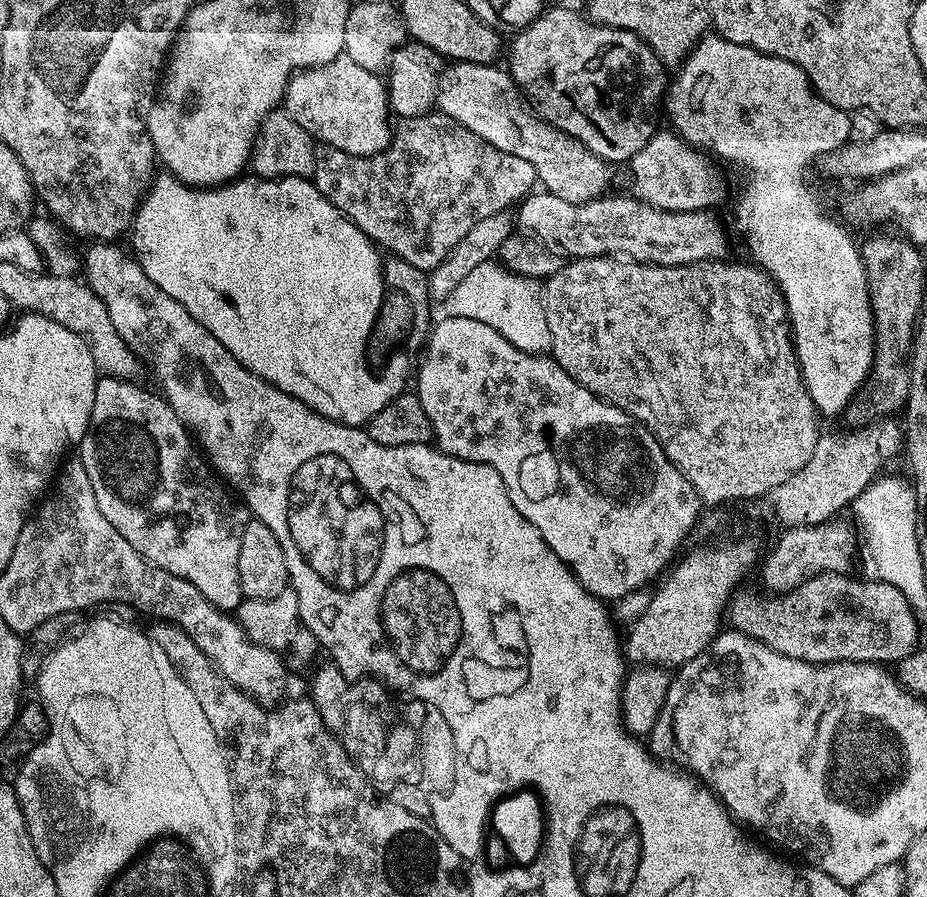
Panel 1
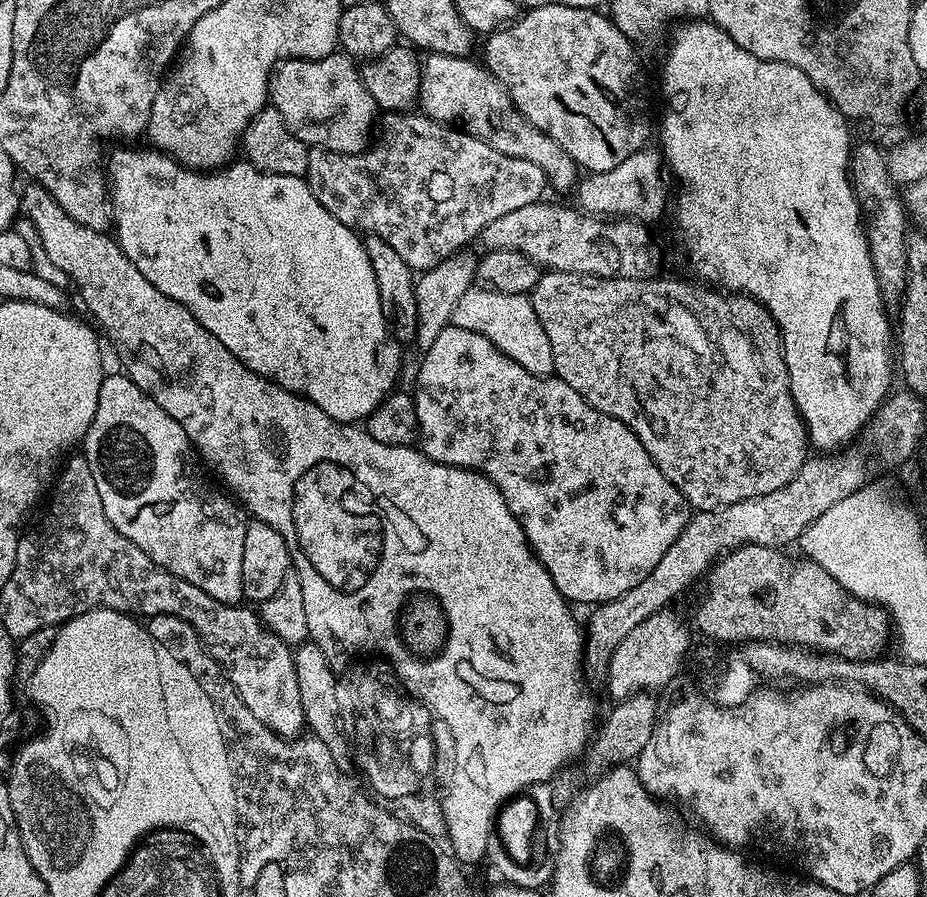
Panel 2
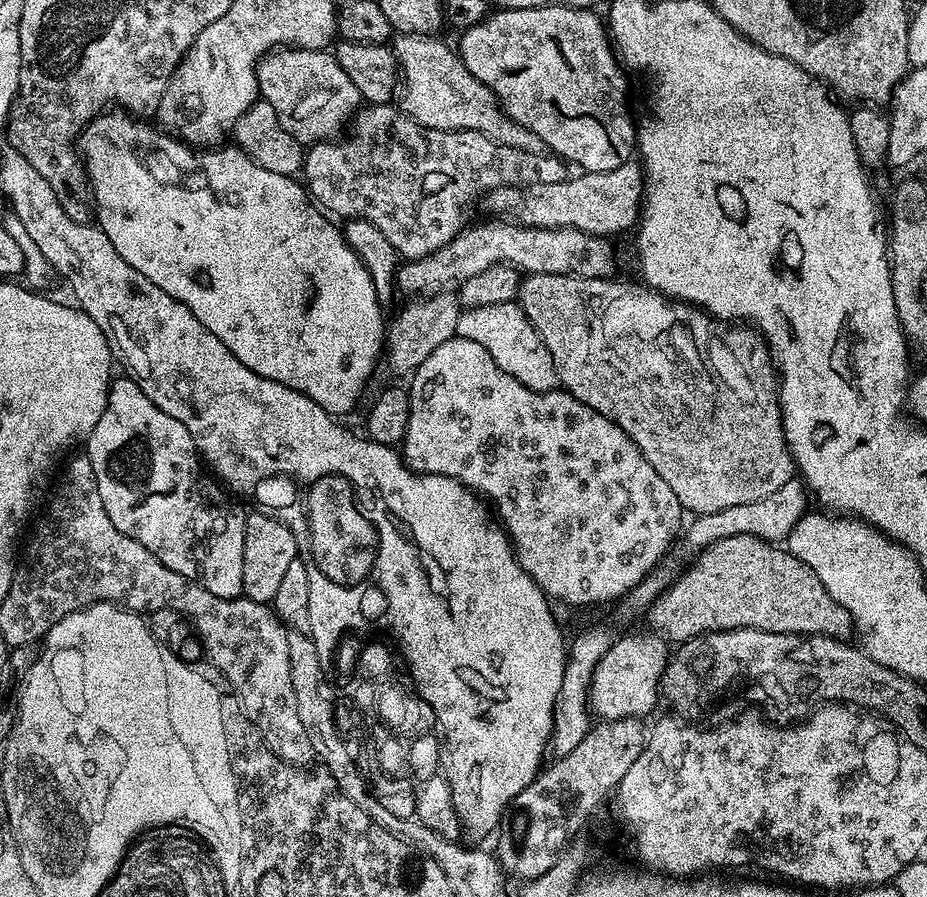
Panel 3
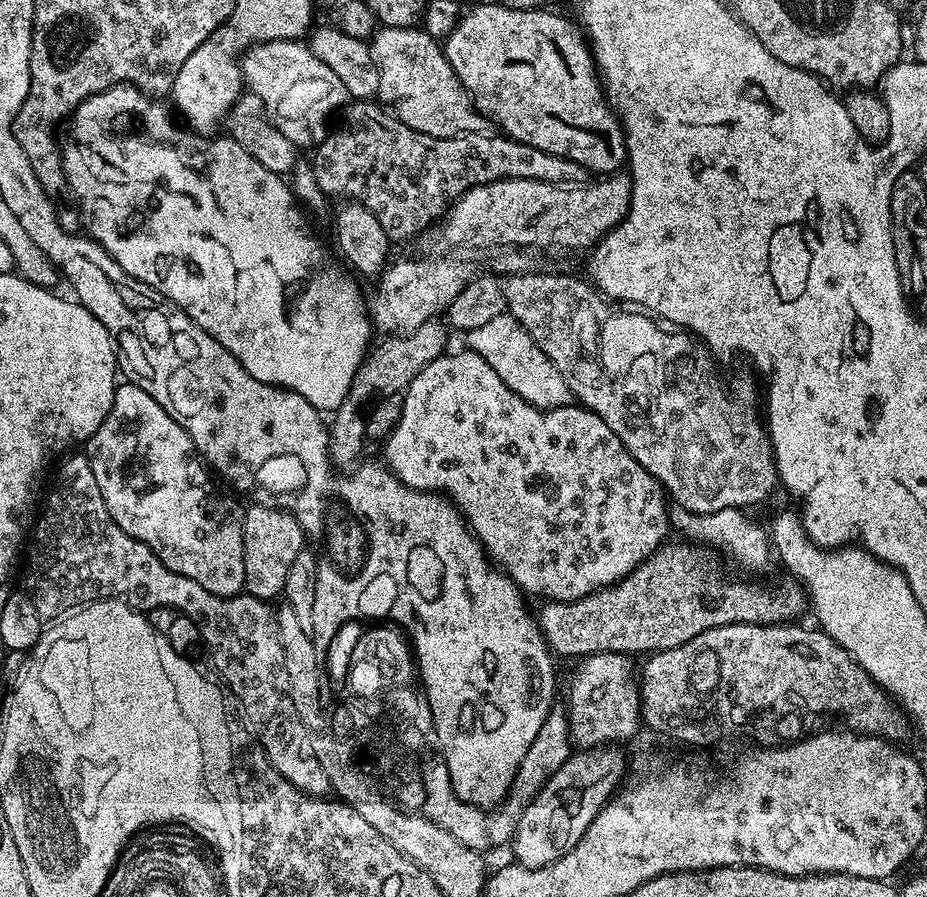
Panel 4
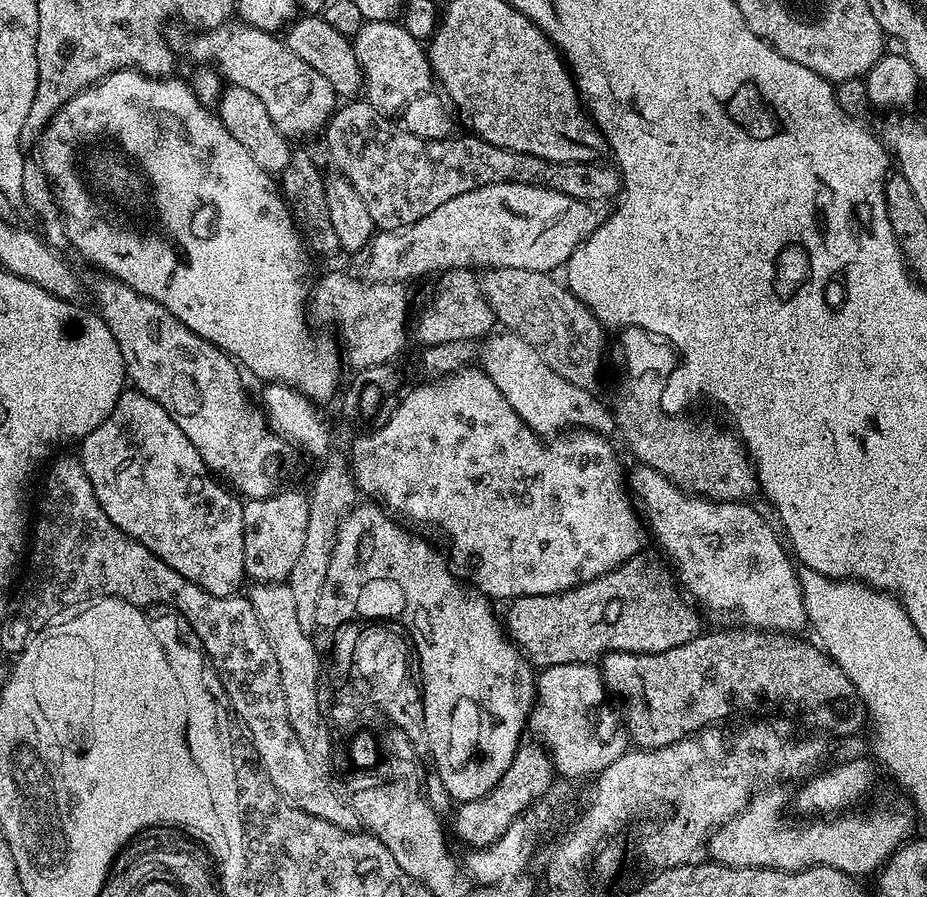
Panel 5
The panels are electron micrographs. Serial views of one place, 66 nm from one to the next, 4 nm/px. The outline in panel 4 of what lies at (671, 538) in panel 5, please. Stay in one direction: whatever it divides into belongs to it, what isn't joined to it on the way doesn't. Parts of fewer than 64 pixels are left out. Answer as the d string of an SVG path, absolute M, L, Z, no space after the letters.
M673 507L670 512L670 524L673 529L681 532L685 541L707 546L717 553L729 556L736 564L748 570L760 572L771 560L774 560L774 549L770 543L769 533L760 524L755 524L748 517L747 511L738 508L727 508L717 512L698 514L687 512L685 508Z

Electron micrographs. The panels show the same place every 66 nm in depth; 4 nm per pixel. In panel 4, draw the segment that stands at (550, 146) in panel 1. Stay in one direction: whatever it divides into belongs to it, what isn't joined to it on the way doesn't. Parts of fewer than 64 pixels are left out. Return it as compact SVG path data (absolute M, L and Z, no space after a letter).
M377 27L370 47L372 63L378 70L376 96L379 103L403 124L410 126L410 130L418 130L434 138L485 131L484 113L476 107L472 95L462 86L458 74L454 74L443 47L423 27Z

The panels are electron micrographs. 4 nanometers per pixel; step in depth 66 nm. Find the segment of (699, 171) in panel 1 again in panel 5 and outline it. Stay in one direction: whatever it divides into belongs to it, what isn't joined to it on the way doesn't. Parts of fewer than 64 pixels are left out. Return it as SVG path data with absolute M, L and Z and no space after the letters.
M518 180L484 184L480 188L466 190L466 194L450 198L450 202L442 202L438 210L430 210L426 218L418 218L418 222L407 224L405 228L397 228L394 232L377 231L366 247L368 257L364 260L362 276L368 282L387 284L409 282L414 276L431 277L453 268L517 268L552 274L555 268L563 269L576 247L586 242L594 230L598 230L600 223L606 219L605 209L600 208L603 207L568 196L556 186L541 186L536 182Z

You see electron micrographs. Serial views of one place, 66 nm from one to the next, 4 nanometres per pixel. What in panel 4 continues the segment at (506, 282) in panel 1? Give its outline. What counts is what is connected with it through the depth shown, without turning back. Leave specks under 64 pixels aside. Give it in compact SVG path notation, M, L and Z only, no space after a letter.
M511 314L490 318L490 322L470 330L466 340L467 347L482 354L482 358L494 366L494 374L498 374L498 378L502 378L502 382L518 394L518 398L530 402L535 408L560 408L573 399L572 392L566 386L566 378L558 374L558 366L546 358L538 342L530 338L528 331Z

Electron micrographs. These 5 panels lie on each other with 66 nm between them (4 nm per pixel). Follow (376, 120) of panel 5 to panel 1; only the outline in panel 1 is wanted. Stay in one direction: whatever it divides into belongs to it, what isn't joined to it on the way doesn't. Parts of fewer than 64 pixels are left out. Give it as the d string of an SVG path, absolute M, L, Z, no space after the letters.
M429 114L427 116L415 116L414 118L403 118L395 125L394 131L391 133L391 144L388 148L376 153L370 157L356 157L342 150L329 148L325 146L317 147L316 150L316 171L314 173L314 183L316 189L322 193L329 202L340 211L344 217L350 222L354 222L354 226L358 226L358 230L362 230L368 235L369 240L381 249L389 248L387 251L393 256L400 256L410 265L416 266L423 270L431 270L437 268L442 261L450 254L450 250L454 250L454 246L458 246L458 242L462 242L462 238L466 238L466 234L470 234L470 230L474 230L474 226L478 222L482 222L484 218L498 216L509 211L508 207L519 205L525 196L529 195L537 187L536 171L534 166L530 166L530 162L526 162L522 158L518 158L514 154L506 154L502 150L498 150L498 146L490 146L490 142L486 142L482 138L478 138L478 134L474 134L470 130L466 130L466 126L462 126L458 122L454 122L449 116L443 114Z

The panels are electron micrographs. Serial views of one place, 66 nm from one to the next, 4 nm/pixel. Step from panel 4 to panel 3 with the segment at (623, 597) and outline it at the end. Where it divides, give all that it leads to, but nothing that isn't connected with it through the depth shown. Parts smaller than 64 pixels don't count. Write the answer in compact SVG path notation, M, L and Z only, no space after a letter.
M738 534L722 538L701 552L695 553L692 565L681 571L672 585L649 606L646 619L653 633L664 637L665 641L683 642L701 636L704 632L729 632L735 628L753 628L770 634L798 634L799 636L833 636L835 640L847 641L853 635L852 615L818 582L818 574L806 566L787 547L773 546L769 541Z

